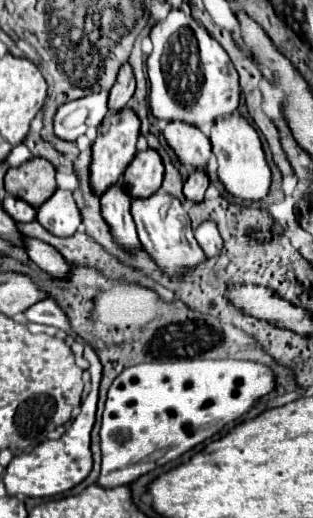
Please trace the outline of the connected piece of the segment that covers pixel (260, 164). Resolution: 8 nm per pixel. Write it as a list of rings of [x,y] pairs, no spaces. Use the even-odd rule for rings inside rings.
[[[239,112],[219,118],[215,122],[215,126],[211,126],[211,146],[213,146],[213,154],[217,156],[219,162],[219,178],[225,184],[227,192],[235,198],[241,200],[261,200],[267,196],[269,192],[269,184],[271,184],[271,170],[267,166],[263,148],[261,148],[261,140],[257,130],[247,122],[247,118],[243,118]]]

